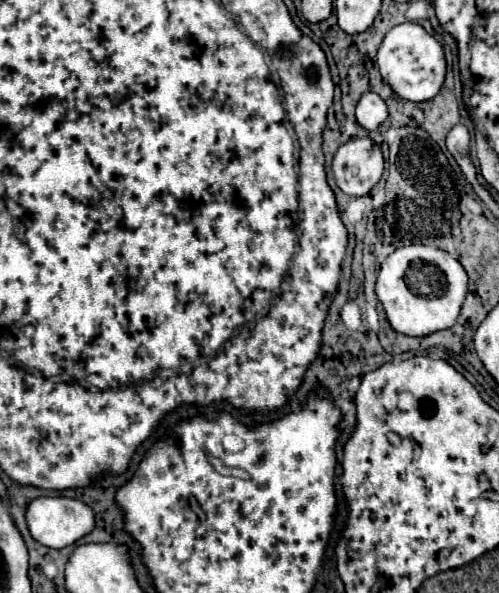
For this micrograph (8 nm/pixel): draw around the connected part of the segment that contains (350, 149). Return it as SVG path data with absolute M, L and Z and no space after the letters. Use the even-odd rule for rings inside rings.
M352 138L336 150L332 160L332 172L342 192L352 196L364 196L382 178L382 150L370 138Z

